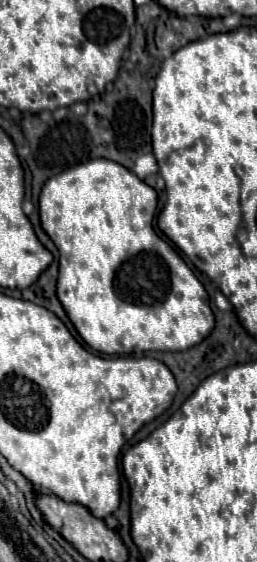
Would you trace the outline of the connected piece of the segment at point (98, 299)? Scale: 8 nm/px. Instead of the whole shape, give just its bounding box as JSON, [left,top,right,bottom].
[40,159,216,355]

